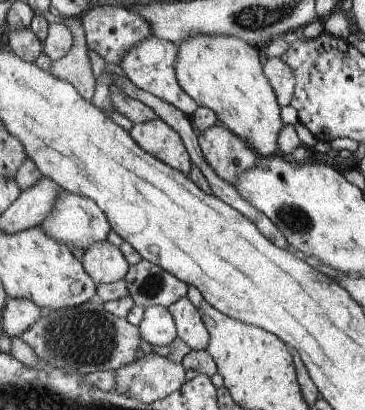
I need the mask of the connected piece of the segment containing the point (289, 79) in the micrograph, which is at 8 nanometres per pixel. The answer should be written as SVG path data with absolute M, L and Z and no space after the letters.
M273 57L266 64L266 75L274 85L282 106L291 106L296 97L298 85L295 71L282 59Z

